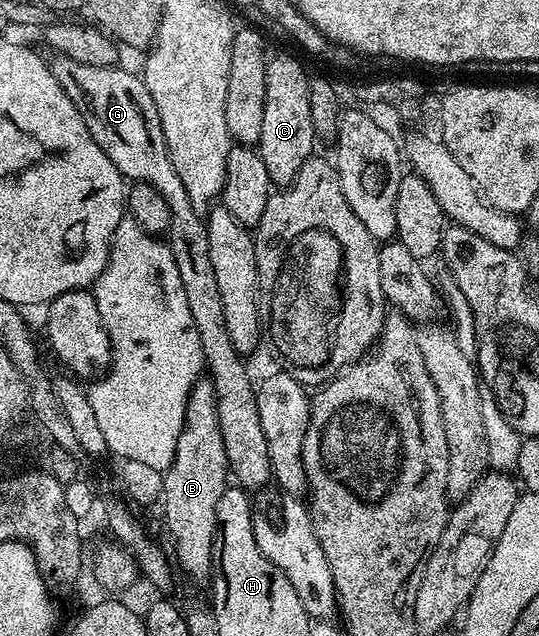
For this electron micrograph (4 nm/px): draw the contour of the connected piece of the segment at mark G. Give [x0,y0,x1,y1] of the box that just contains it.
[47,54,271,490]

